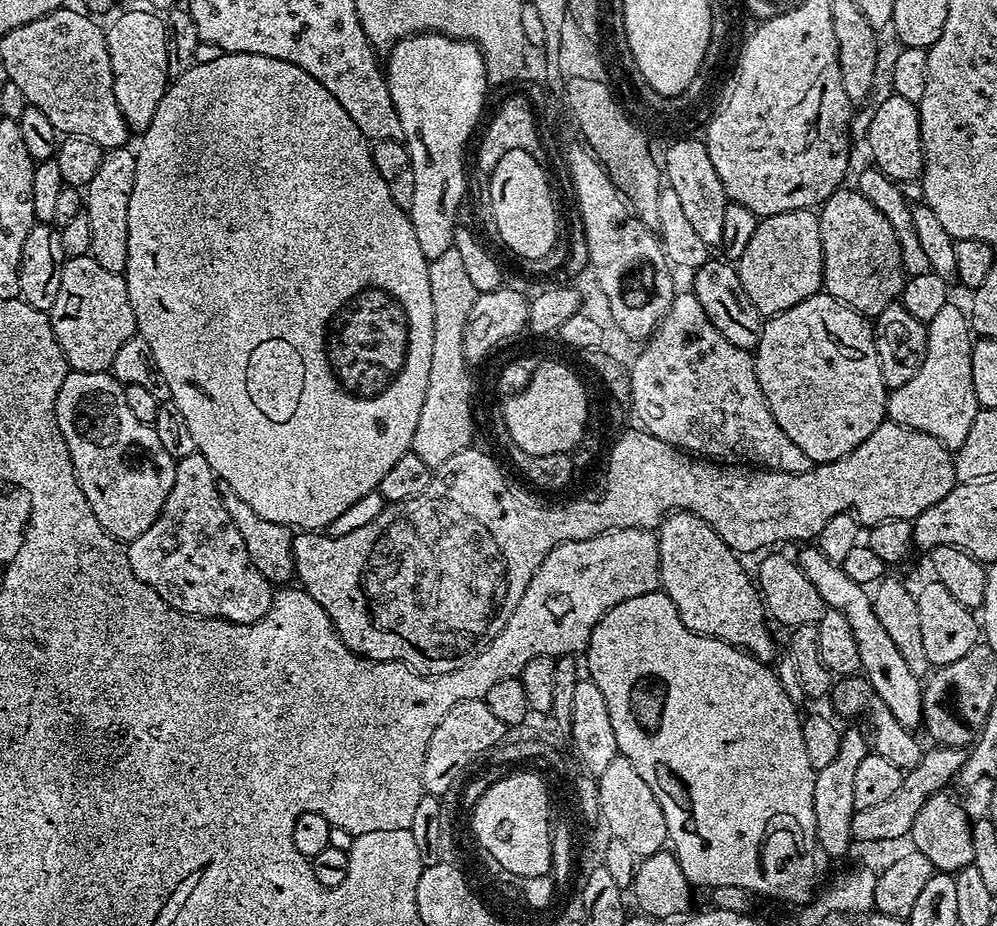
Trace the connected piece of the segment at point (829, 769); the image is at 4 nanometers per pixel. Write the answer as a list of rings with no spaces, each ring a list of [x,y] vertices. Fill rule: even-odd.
[[[844,728],[840,733],[840,745],[834,762],[822,766],[816,774],[814,782],[814,826],[816,827],[816,846],[821,853],[828,856],[849,855],[853,847],[852,815],[856,813],[854,806],[854,774],[858,770],[858,762],[870,754],[870,740],[856,728]]]

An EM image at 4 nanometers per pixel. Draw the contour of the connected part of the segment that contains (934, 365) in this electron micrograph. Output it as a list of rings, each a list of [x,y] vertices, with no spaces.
[[[949,302],[946,306],[942,306],[942,310],[938,310],[938,314],[934,315],[934,318],[926,324],[926,327],[928,329],[928,341],[926,342],[926,354],[924,355],[922,366],[918,370],[918,374],[914,378],[910,378],[910,382],[906,382],[906,386],[894,388],[889,391],[887,419],[893,424],[901,424],[907,428],[913,428],[919,432],[930,434],[933,438],[935,438],[935,440],[942,442],[945,448],[955,450],[962,446],[962,442],[966,442],[966,434],[970,434],[970,422],[974,422],[977,412],[981,409],[978,398],[974,394],[974,378],[970,374],[970,358],[972,357],[974,332],[970,327],[970,320],[966,315],[965,309],[963,312],[963,310],[956,305],[956,302]]]

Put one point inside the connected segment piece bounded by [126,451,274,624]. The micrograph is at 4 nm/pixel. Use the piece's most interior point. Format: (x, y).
(193, 557)

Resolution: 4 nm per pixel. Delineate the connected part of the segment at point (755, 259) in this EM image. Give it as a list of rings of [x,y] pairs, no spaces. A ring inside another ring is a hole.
[[[802,208],[763,217],[756,225],[754,238],[750,238],[750,246],[740,255],[738,271],[750,302],[765,318],[816,295],[824,283],[819,215]]]

